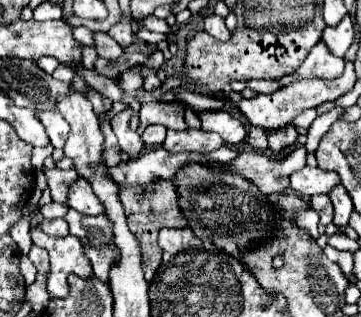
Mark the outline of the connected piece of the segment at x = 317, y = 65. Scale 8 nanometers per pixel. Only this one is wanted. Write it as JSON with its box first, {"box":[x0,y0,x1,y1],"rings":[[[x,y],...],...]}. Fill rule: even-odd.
{"box":[277,42,345,86],"rings":[[[317,42],[313,46],[313,50],[309,52],[309,56],[305,58],[305,62],[291,76],[283,76],[277,82],[281,86],[287,86],[287,84],[291,84],[295,80],[303,80],[303,78],[331,80],[331,78],[339,78],[339,74],[343,74],[343,66],[345,66],[343,58],[333,56],[323,42]]]}

